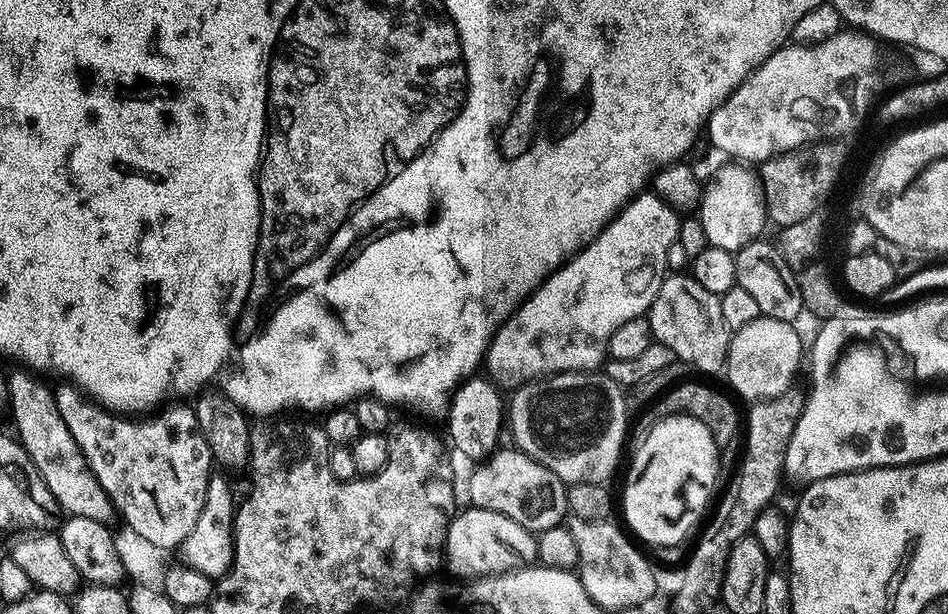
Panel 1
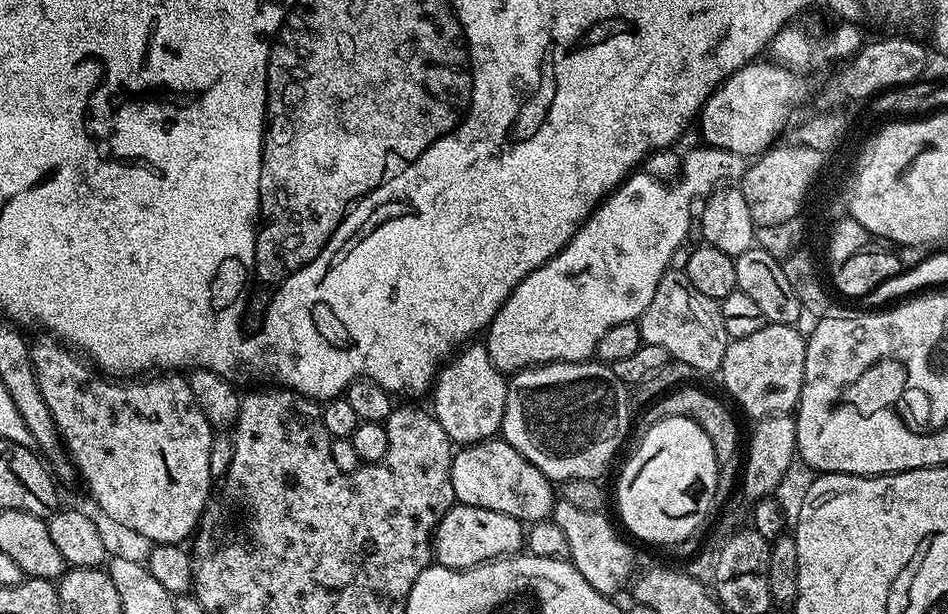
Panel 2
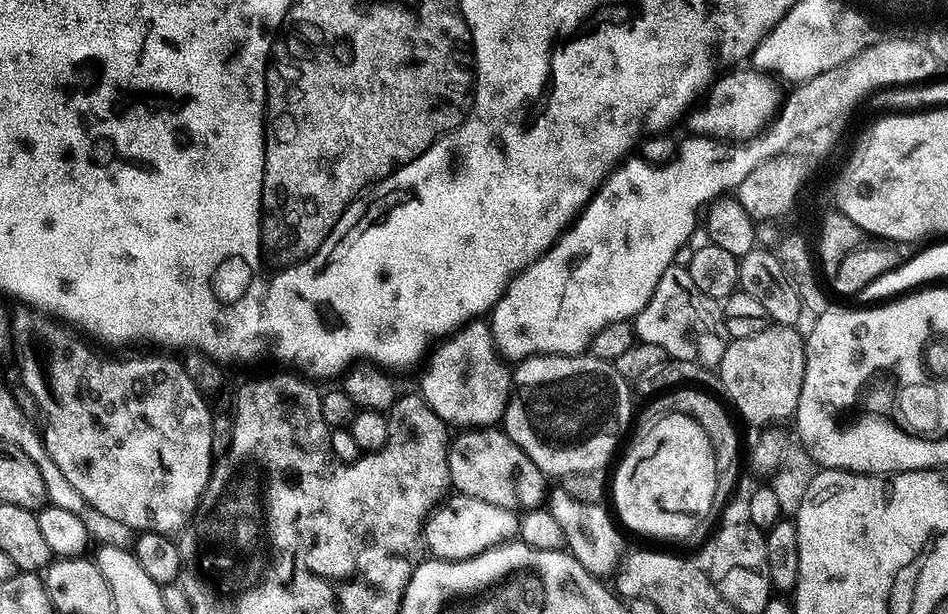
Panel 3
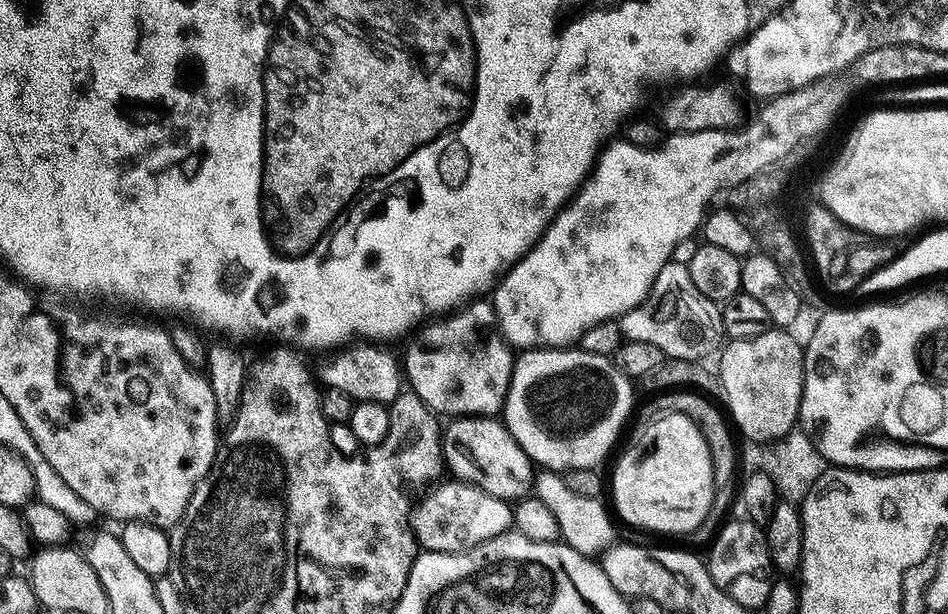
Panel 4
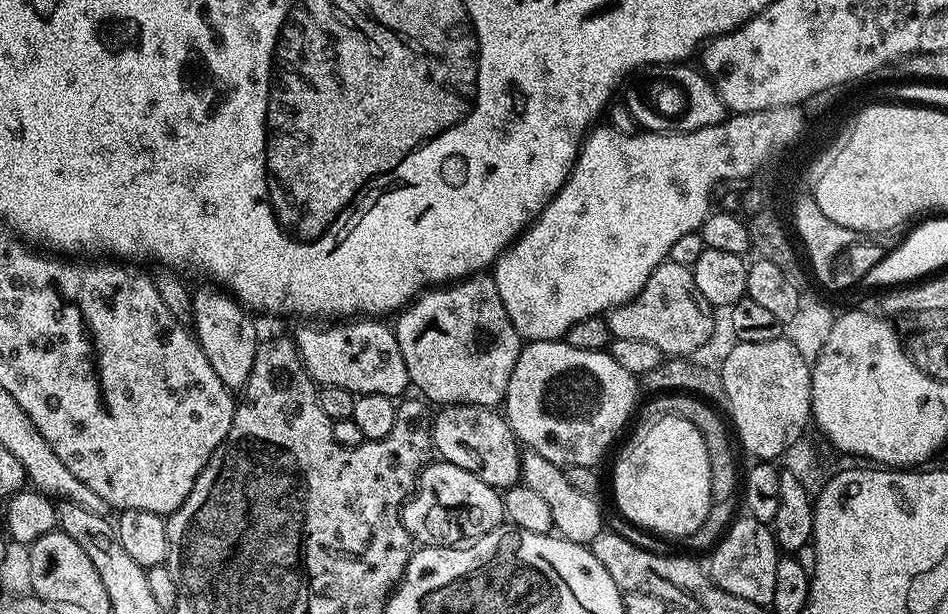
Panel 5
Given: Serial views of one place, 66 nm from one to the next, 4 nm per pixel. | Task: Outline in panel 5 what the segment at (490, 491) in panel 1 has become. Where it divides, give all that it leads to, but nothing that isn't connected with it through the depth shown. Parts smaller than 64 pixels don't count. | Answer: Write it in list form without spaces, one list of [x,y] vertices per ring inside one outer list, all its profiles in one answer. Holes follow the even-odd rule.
[[[446,404],[432,418],[432,447],[443,463],[462,466],[470,470],[491,488],[507,490],[520,479],[521,445],[512,432],[512,427],[496,408],[473,404]]]

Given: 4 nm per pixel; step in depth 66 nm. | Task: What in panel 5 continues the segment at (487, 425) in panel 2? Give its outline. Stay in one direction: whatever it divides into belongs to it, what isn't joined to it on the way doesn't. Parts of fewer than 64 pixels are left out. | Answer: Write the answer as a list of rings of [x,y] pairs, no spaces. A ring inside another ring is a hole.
[[[495,275],[465,276],[447,286],[433,286],[421,292],[395,317],[394,331],[411,387],[417,388],[425,401],[436,406],[503,405],[522,338],[516,333],[514,322],[510,322],[506,306],[502,306]]]

